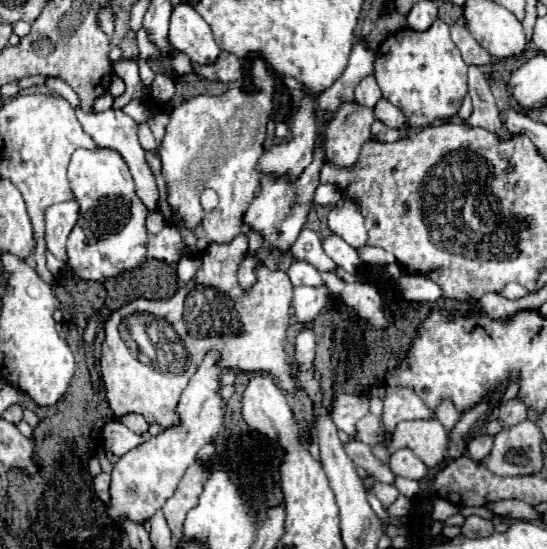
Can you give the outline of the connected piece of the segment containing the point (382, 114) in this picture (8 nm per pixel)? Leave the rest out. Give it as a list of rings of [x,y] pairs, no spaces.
[[[381,100],[381,102],[375,106],[375,116],[377,116],[377,120],[381,120],[383,124],[387,124],[387,126],[391,126],[391,128],[397,128],[397,130],[405,130],[405,126],[407,126],[405,114],[403,114],[397,106],[389,104],[387,100]]]

